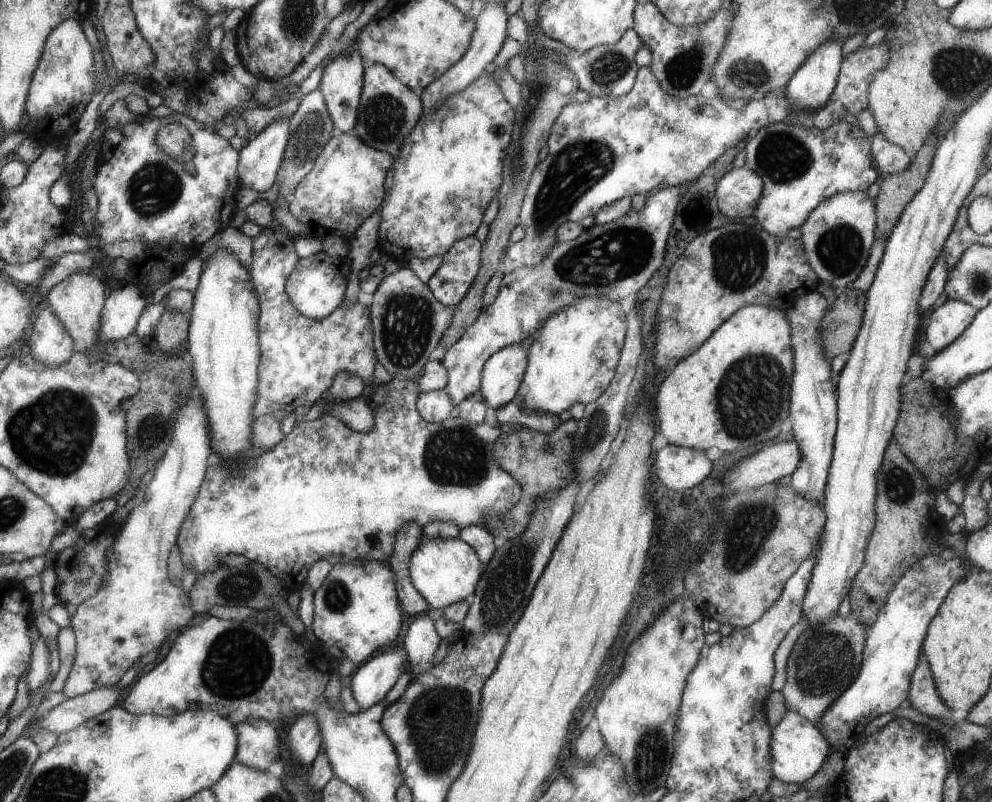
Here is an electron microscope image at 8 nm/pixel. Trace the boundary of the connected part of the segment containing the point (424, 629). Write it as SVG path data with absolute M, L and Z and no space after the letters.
M420 614L417 617L409 621L401 641L411 662L408 671L413 674L413 678L426 674L435 665L434 653L441 640L434 628L434 621L427 614Z

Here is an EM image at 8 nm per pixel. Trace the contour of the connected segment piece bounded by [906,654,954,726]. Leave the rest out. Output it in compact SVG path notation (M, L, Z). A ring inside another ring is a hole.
M924 654L920 655L919 666L915 668L914 677L911 679L909 700L906 705L909 704L924 714L940 718L948 726L954 723L950 719L950 708L938 695L929 662Z

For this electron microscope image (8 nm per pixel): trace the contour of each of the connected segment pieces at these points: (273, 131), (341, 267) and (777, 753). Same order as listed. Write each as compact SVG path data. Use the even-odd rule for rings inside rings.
M280 119L244 143L239 164L239 177L244 188L256 192L272 188L278 178L291 132L289 119Z
M324 250L308 258L299 258L296 268L287 276L287 295L300 314L315 321L326 319L345 300L350 270L351 260L348 256L333 257Z
M787 710L773 733L773 771L782 782L803 785L820 770L830 751L831 745L816 724L796 710Z

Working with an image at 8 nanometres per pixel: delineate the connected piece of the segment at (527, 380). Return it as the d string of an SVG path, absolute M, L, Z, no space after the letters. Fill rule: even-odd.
M596 297L578 299L552 315L528 342L528 368L515 399L524 409L555 415L573 404L594 403L617 374L627 332L627 312L621 304Z

